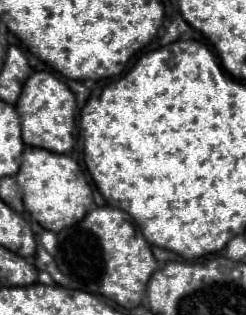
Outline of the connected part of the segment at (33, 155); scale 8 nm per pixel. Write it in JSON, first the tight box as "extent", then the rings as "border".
{"extent":[16,148,92,232],"border":[[[26,148],[22,154],[20,172],[16,176],[26,212],[46,230],[60,232],[80,222],[92,206],[92,190],[76,160],[64,154],[54,154],[42,148]]]}

